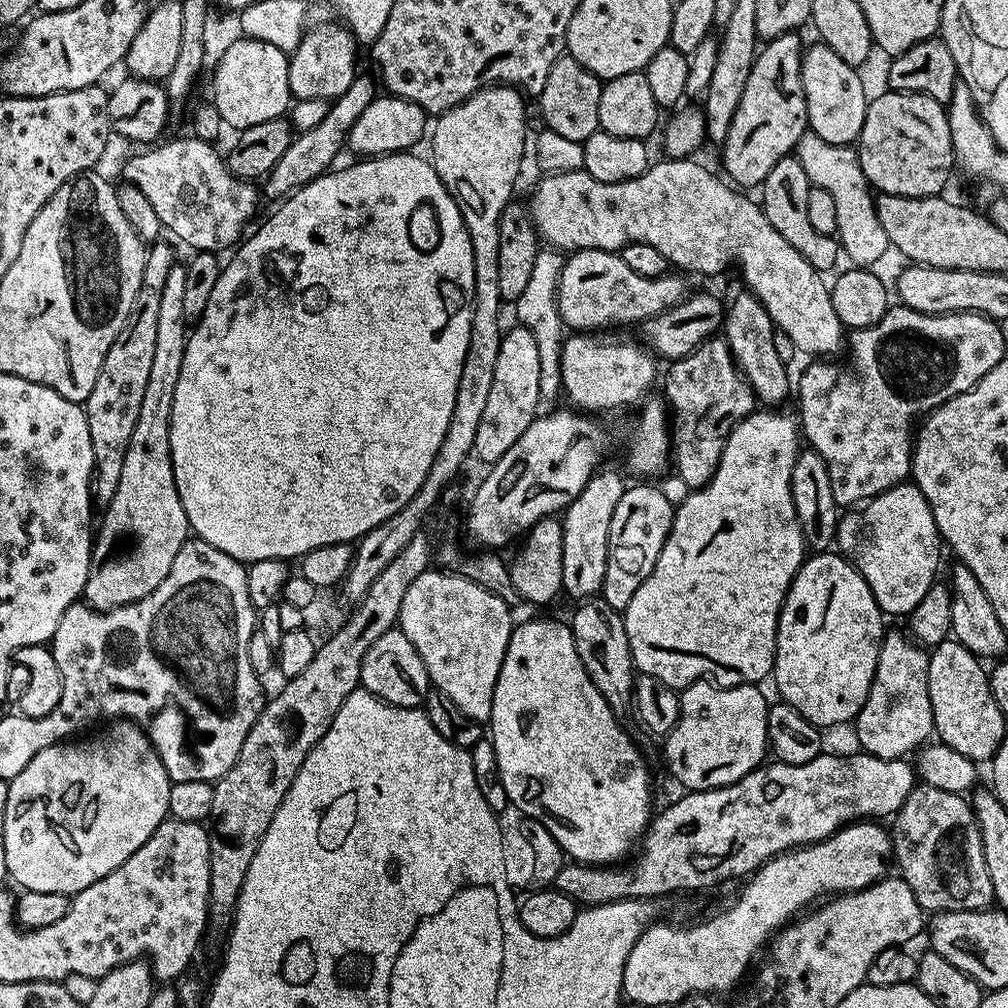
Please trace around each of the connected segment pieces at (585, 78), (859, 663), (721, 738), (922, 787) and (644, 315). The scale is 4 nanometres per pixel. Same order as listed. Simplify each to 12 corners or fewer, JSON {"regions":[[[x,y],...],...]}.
{"regions":[[[560,56],[538,97],[543,127],[583,144],[600,131],[602,81]],[[809,555],[780,607],[779,699],[855,721],[886,631],[866,578]],[[702,679],[663,737],[689,792],[738,782],[769,751],[770,700]],[[917,783],[891,821],[925,913],[993,903],[961,793]],[[581,248],[558,278],[568,330],[651,320],[684,301],[685,277],[646,278]]]}

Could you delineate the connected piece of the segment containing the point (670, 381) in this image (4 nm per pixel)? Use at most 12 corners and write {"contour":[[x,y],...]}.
{"contour":[[723,335],[671,361],[671,455],[711,474],[757,398]]}

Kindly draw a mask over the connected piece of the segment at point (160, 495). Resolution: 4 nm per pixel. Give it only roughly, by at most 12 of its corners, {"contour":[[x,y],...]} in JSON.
{"contour":[[173,263],[134,434],[83,603],[146,598],[190,539],[170,454],[186,354]]}

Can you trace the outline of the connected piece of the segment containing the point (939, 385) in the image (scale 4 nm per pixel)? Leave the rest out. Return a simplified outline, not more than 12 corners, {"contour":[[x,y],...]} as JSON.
{"contour":[[889,307],[856,376],[800,376],[798,423],[844,510],[905,483],[914,422],[1005,359],[977,312]]}

